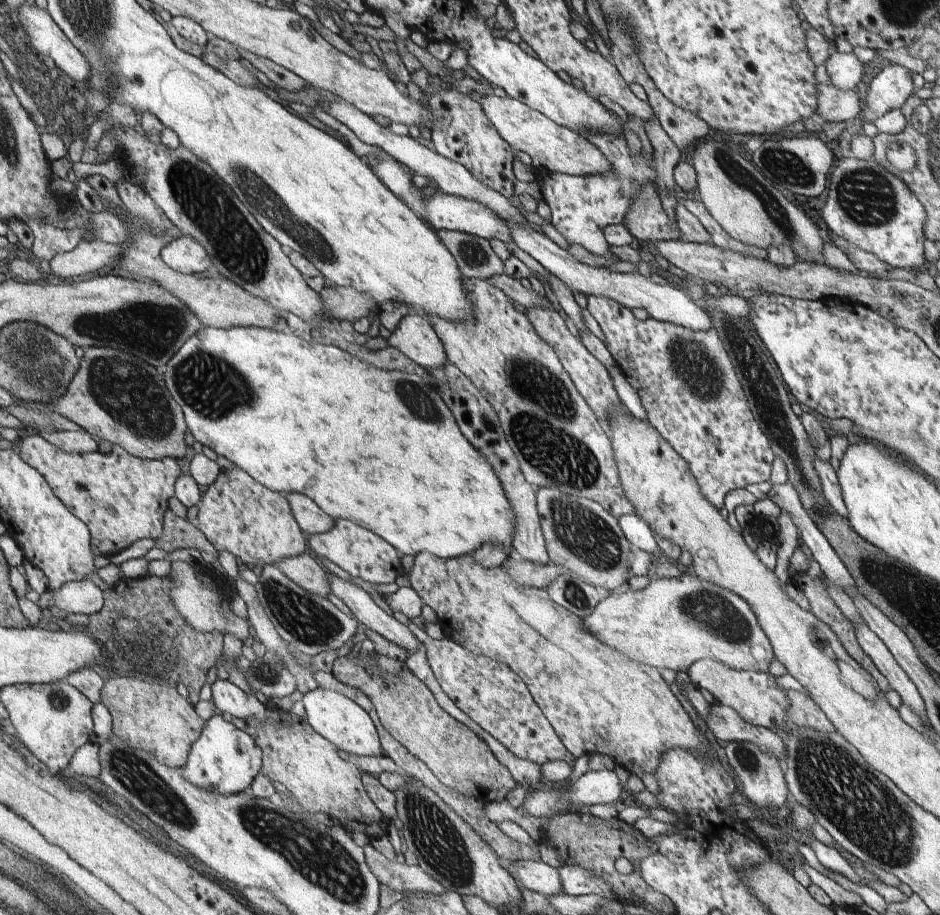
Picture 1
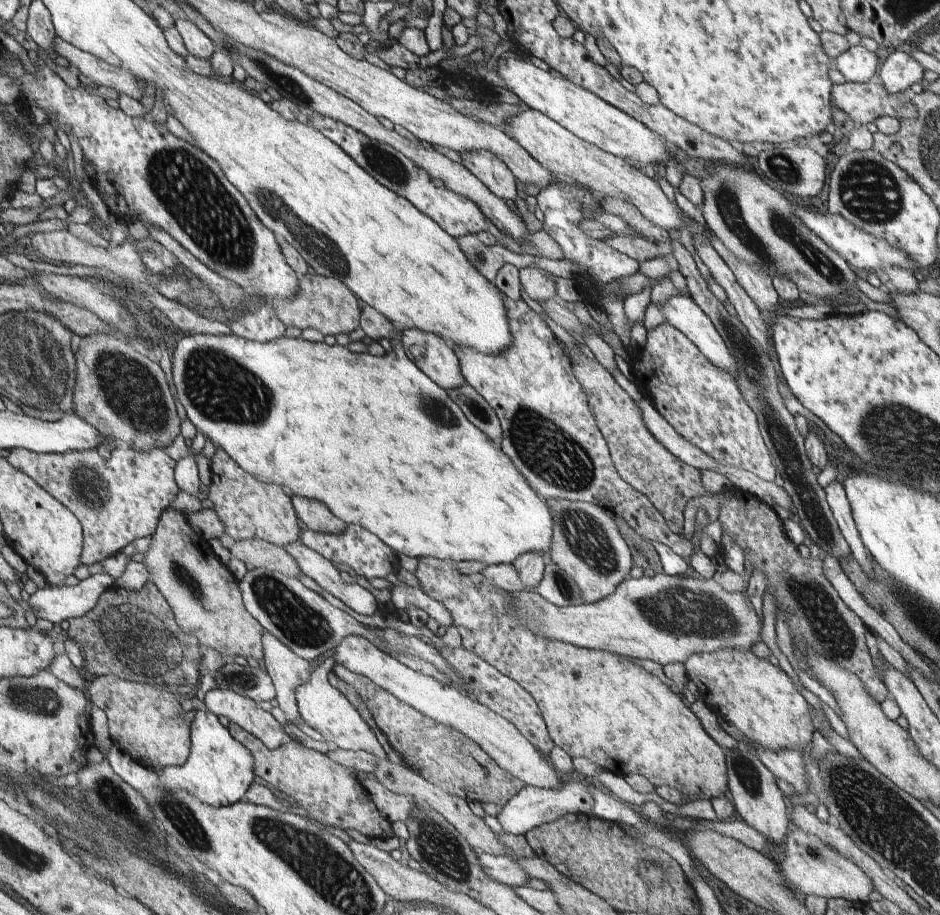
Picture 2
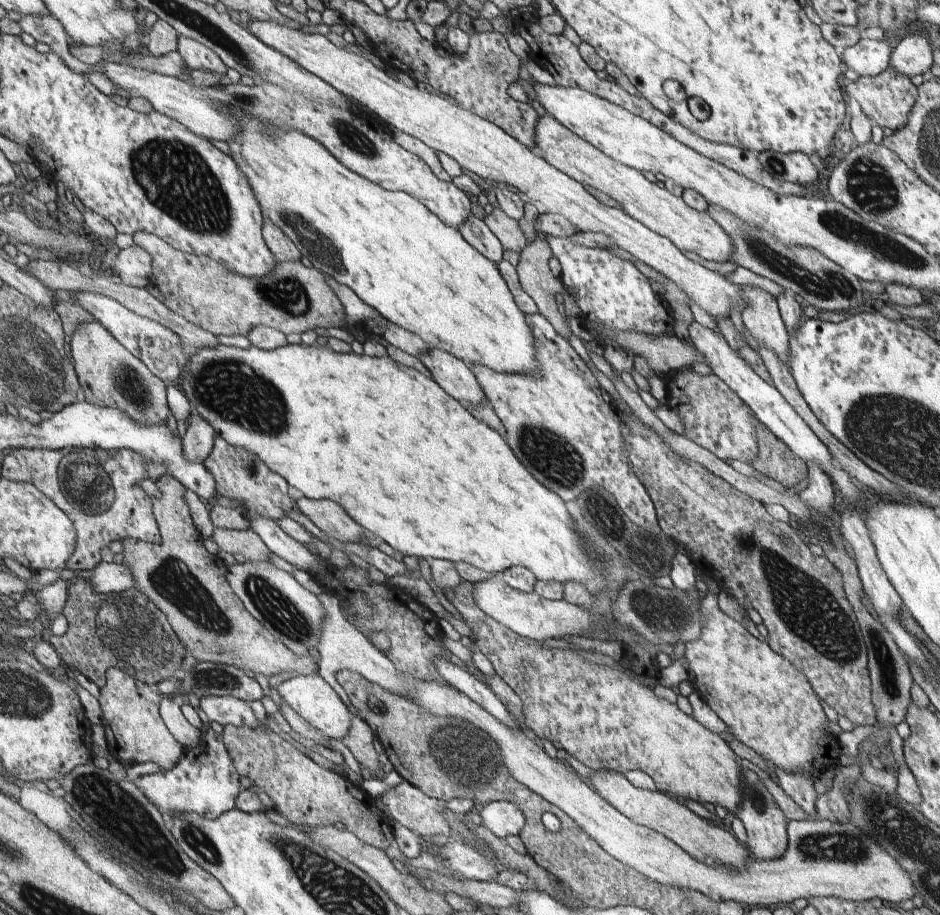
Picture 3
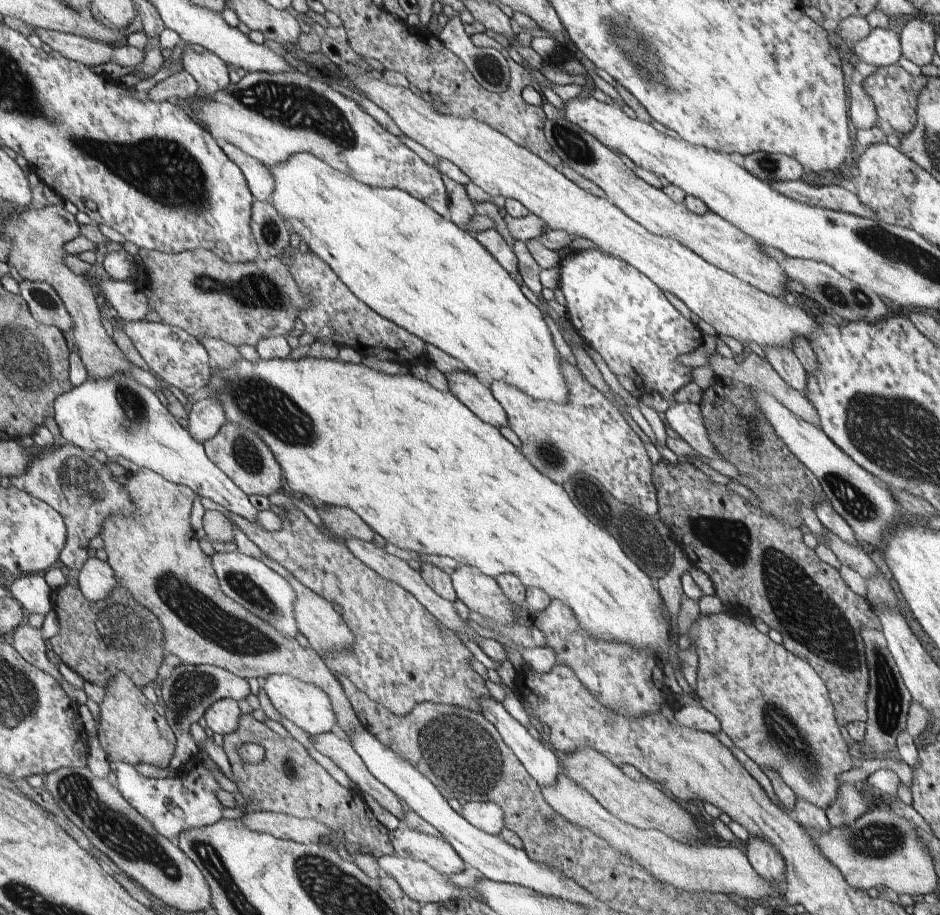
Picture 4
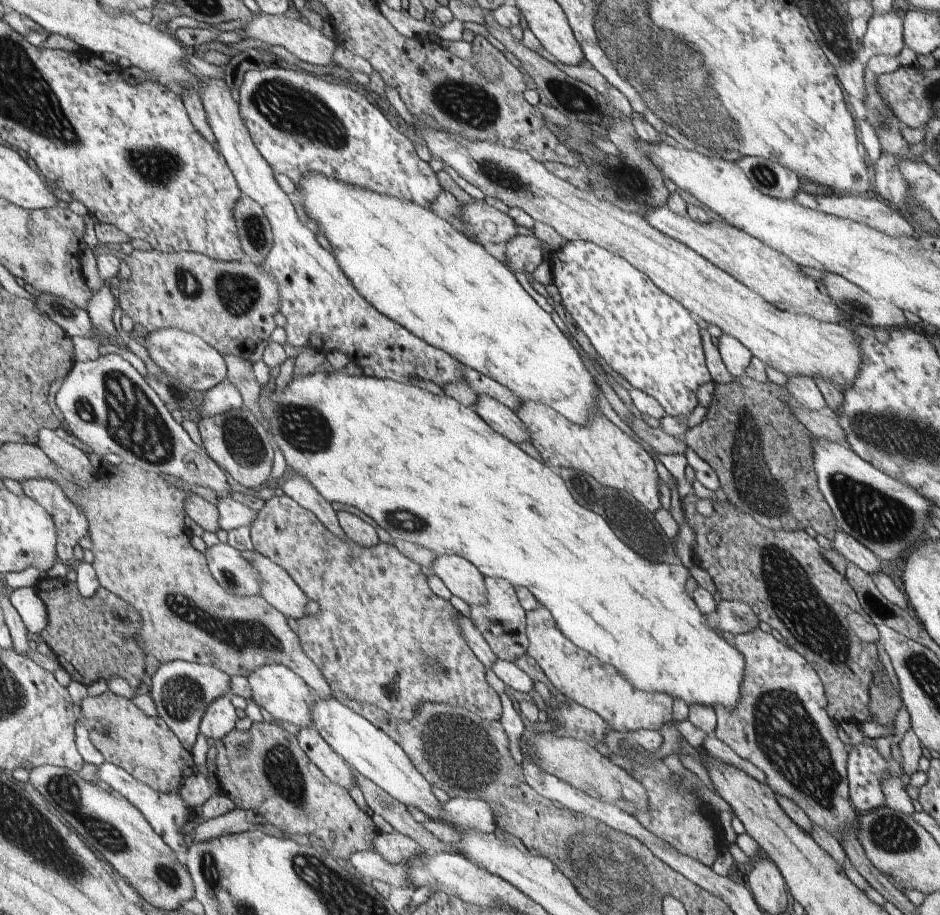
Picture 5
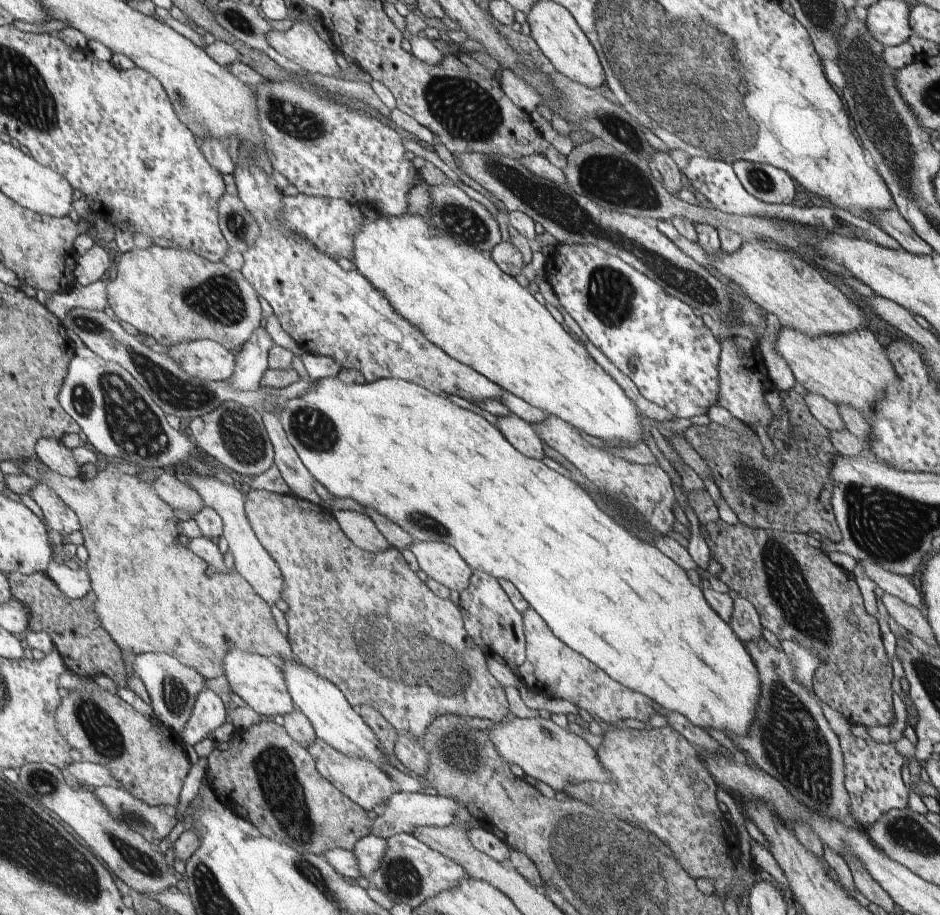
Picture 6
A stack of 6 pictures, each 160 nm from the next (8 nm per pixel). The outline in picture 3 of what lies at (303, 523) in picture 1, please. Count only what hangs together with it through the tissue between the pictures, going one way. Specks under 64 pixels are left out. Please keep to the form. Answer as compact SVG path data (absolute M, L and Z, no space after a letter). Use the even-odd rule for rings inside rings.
M299 495L297 509L332 539L346 543L360 543L363 539L363 528L336 501L309 499Z

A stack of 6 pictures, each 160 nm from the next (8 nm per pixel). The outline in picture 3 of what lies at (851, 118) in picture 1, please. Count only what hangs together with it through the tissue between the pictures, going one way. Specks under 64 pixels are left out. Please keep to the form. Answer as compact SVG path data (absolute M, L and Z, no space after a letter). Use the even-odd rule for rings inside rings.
M890 66L876 76L859 77L856 81L848 82L845 89L846 94L857 100L865 115L874 124L879 125L881 128L891 128L893 131L904 128L918 96L917 86L910 81L910 77L896 72Z

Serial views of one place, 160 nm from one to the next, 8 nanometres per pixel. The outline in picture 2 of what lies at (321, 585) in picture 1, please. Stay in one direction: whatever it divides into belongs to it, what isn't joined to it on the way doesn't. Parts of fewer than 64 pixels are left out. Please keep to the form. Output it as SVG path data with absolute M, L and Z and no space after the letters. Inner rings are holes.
M259 539L234 541L230 553L232 553L232 557L236 557L244 564L265 567L270 571L277 571L285 576L290 576L290 578L298 579L300 574L303 574L296 564L296 560L282 547Z

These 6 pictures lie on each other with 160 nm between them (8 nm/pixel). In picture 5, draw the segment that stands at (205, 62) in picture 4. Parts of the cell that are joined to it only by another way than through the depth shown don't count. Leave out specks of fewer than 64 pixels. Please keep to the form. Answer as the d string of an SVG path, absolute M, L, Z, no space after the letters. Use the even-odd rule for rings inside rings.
M200 76L203 83L199 86L199 95L205 110L205 115L214 133L216 148L224 155L231 171L238 181L242 194L249 196L252 200L258 201L263 208L264 214L268 217L271 229L273 230L272 250L268 253L266 260L260 266L275 276L279 284L280 308L288 323L284 328L287 334L287 342L297 349L314 347L319 348L324 354L332 350L338 350L346 354L350 361L363 369L372 368L374 375L379 379L392 379L409 382L410 377L418 377L420 380L430 380L443 387L448 383L456 381L463 382L463 366L453 356L450 356L444 349L436 348L427 341L411 333L403 325L393 321L390 317L384 316L376 307L372 306L364 296L358 292L351 283L350 278L344 274L340 264L331 251L324 249L316 241L316 232L310 225L304 225L294 211L292 197L287 195L276 182L274 170L271 164L261 155L256 148L251 136L244 124L239 112L239 103L235 93L226 85L224 79Z

